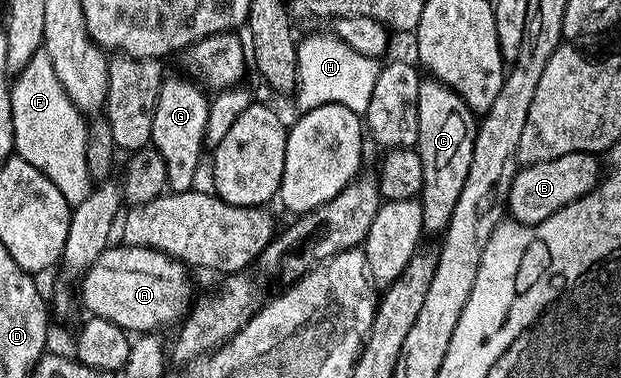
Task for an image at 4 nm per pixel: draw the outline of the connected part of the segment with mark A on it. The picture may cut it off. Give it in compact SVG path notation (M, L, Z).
M115 244L105 249L80 278L87 314L108 319L134 335L154 333L161 325L177 326L195 300L191 270L183 262L143 245Z

